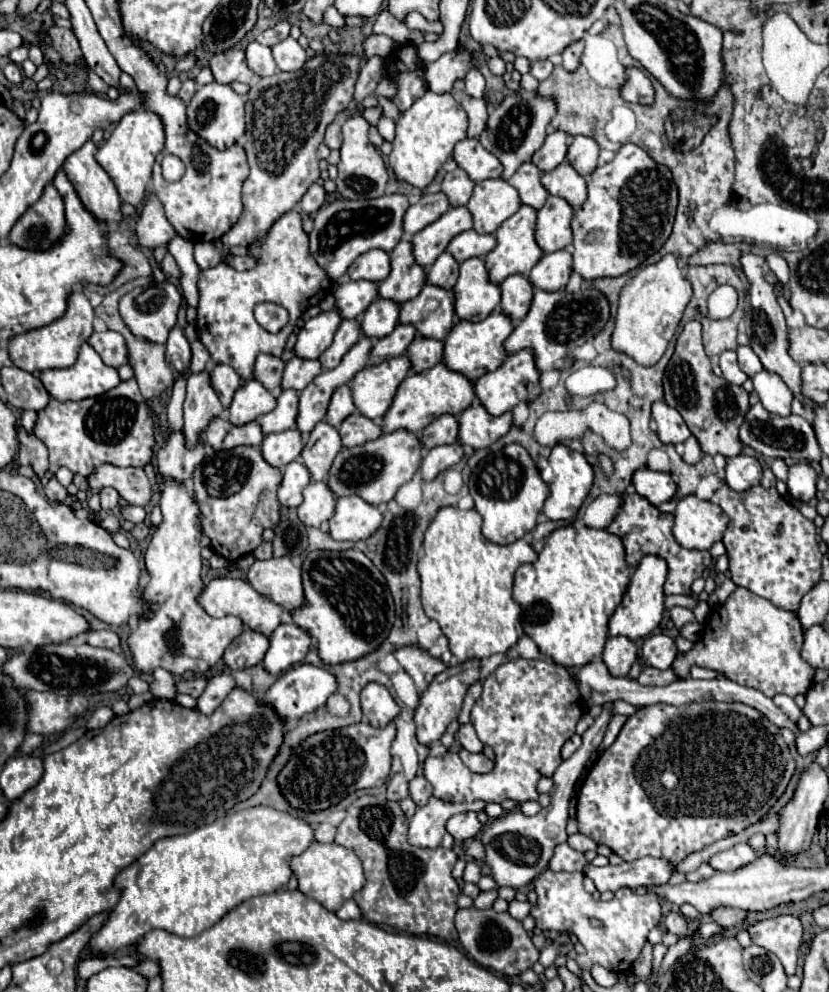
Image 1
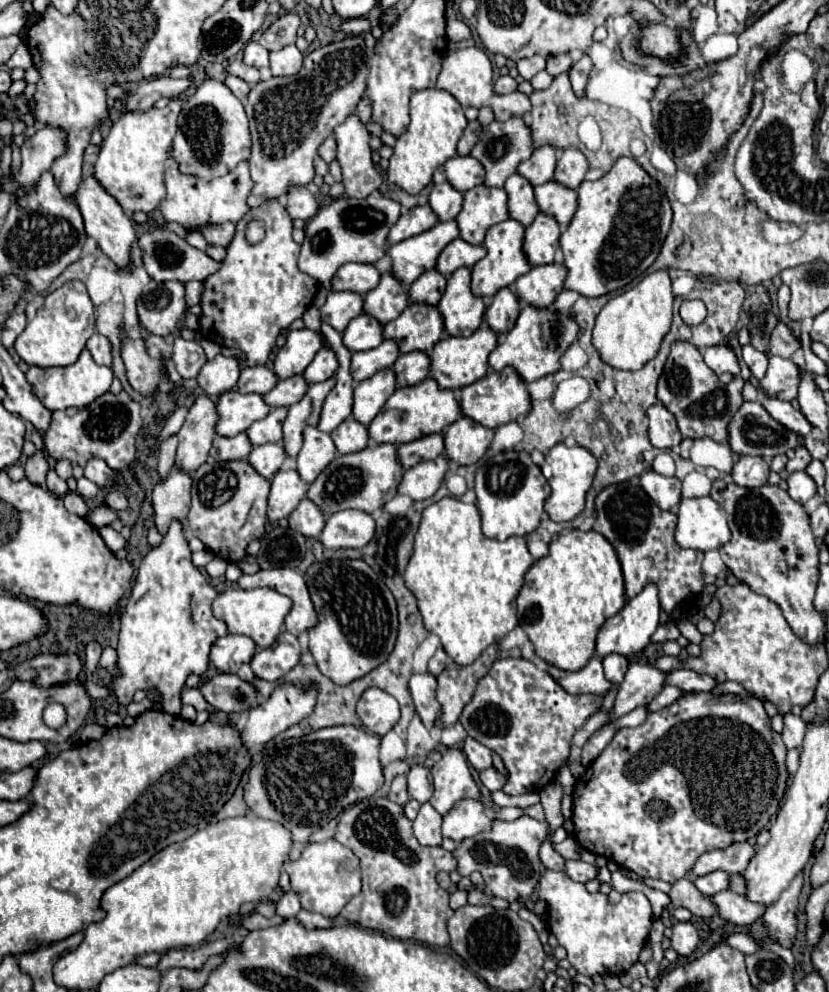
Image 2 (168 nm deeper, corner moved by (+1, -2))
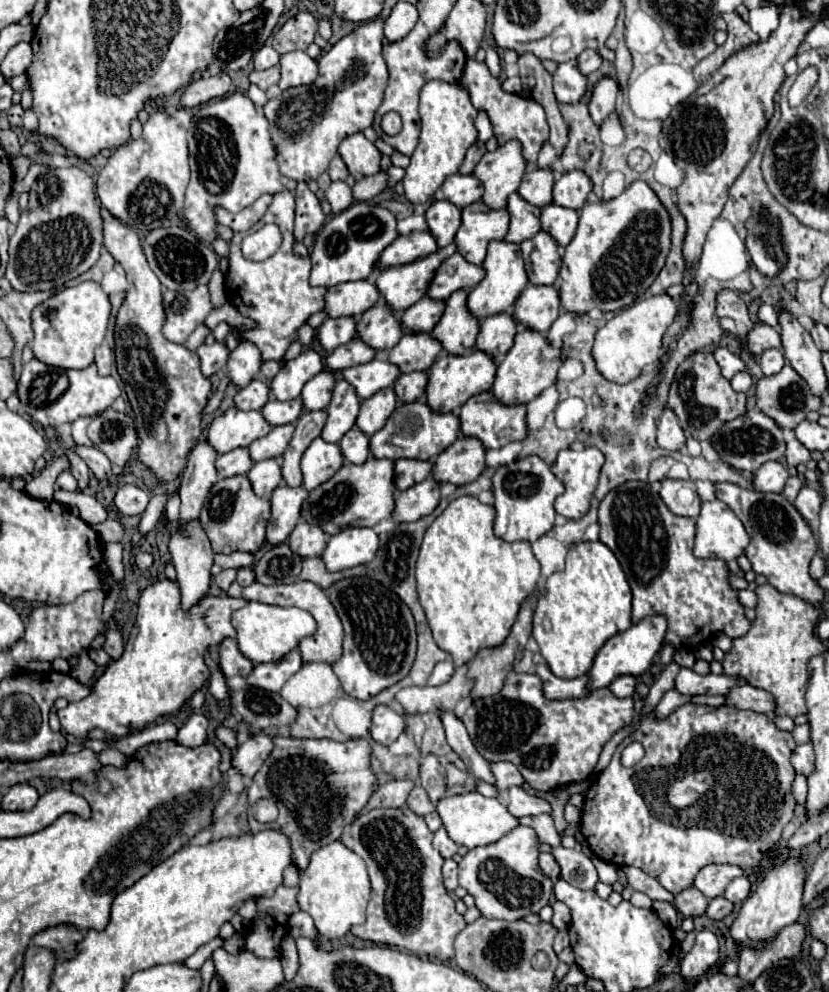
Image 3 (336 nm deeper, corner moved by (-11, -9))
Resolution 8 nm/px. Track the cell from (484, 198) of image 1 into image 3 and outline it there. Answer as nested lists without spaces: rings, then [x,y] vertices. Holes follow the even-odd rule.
[[[483,202],[469,204],[461,210],[461,226],[455,234],[457,252],[471,264],[485,260],[487,242],[503,240],[509,228],[507,210],[489,210]]]

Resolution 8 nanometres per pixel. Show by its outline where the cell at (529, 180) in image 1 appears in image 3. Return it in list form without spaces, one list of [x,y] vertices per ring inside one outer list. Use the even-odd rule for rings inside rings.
[[[517,192],[509,196],[507,212],[511,216],[511,222],[509,222],[509,232],[505,236],[505,242],[519,244],[527,238],[533,238],[541,230],[539,224],[541,210],[537,206],[529,206],[529,202],[525,202]]]

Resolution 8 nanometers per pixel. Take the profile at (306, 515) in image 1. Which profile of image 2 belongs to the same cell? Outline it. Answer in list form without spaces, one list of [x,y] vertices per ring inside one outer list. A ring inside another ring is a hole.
[[[303,499],[299,505],[297,505],[297,509],[289,515],[289,525],[297,531],[297,533],[301,533],[301,535],[305,535],[305,537],[319,537],[319,533],[323,531],[323,527],[325,527],[325,515],[323,515],[323,511],[311,501],[311,499]]]

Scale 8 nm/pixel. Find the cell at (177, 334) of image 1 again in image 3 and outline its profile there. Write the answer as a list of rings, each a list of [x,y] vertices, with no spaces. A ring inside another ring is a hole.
[[[213,342],[213,344],[199,346],[197,354],[201,358],[201,370],[209,378],[215,372],[219,372],[219,370],[225,368],[227,356],[229,356],[229,348],[225,344],[221,344],[221,342]]]

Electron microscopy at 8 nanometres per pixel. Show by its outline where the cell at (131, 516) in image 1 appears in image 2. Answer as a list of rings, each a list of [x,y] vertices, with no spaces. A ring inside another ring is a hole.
[[[101,505],[101,507],[95,507],[93,511],[89,511],[85,519],[91,521],[95,527],[101,527],[101,525],[109,525],[109,523],[113,523],[115,519],[119,519],[119,515],[117,515],[117,511],[113,511],[113,509]]]

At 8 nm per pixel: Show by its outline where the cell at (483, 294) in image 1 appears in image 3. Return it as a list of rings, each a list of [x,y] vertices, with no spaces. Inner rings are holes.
[[[453,292],[445,302],[445,312],[433,328],[431,338],[439,340],[445,352],[461,356],[463,350],[471,350],[475,346],[477,332],[479,320],[475,320],[467,310],[467,292]]]

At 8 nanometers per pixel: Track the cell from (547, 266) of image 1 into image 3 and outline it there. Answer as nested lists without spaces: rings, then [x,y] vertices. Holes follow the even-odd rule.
[[[529,284],[515,302],[513,318],[529,330],[547,332],[559,316],[559,306],[561,302],[557,302],[557,290],[553,286]]]

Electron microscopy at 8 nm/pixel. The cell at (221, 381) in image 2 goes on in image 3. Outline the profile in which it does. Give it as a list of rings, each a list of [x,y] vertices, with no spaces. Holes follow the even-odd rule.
[[[241,340],[239,346],[229,354],[229,362],[227,362],[227,374],[231,376],[233,384],[243,388],[247,386],[261,368],[261,352],[259,348],[249,342],[249,340]]]

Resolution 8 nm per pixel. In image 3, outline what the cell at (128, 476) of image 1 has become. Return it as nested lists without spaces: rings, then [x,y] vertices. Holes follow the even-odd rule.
[[[75,444],[73,450],[75,450],[75,454],[79,458],[83,458],[83,462],[97,476],[97,480],[101,480],[101,482],[109,480],[109,476],[111,476],[111,462],[109,462],[109,458],[103,452],[99,452],[93,446],[79,446],[79,444]]]

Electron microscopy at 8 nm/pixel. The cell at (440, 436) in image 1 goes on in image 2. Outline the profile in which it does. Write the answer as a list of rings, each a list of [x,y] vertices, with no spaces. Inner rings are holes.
[[[431,433],[431,435],[423,435],[411,443],[399,445],[399,459],[401,459],[401,465],[405,469],[409,469],[409,467],[417,465],[419,461],[435,459],[443,451],[445,451],[443,433]]]

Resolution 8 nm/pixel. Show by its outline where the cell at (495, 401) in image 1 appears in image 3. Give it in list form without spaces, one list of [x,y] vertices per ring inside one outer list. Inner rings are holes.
[[[491,392],[477,394],[469,398],[461,410],[459,410],[459,420],[461,420],[461,432],[467,438],[479,438],[485,446],[485,450],[491,448],[501,448],[509,442],[525,440],[527,436],[527,426],[525,426],[525,406],[501,406]]]

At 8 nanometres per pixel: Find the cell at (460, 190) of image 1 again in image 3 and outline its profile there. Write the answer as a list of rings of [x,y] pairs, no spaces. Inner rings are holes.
[[[439,200],[427,208],[425,220],[429,234],[433,234],[433,238],[437,240],[437,246],[445,248],[453,242],[457,226],[461,226],[461,210],[451,202]]]

